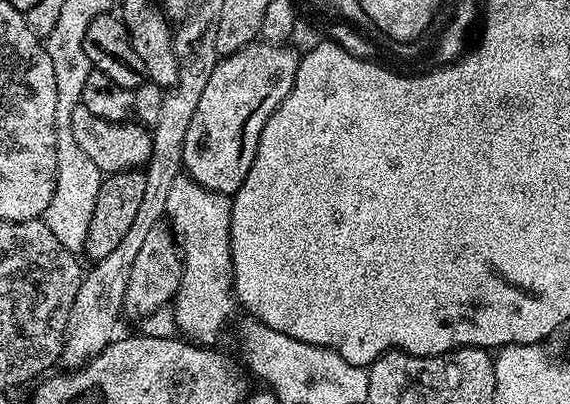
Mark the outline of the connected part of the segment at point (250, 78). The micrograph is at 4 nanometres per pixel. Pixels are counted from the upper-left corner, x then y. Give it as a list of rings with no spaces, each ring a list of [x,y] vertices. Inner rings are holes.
[[[256,41],[237,53],[222,56],[213,69],[205,90],[201,92],[197,113],[193,113],[193,121],[189,121],[189,133],[185,133],[183,154],[184,172],[196,179],[205,189],[229,196],[234,196],[235,192],[241,189],[253,165],[253,157],[257,153],[261,133],[271,114],[279,108],[281,101],[289,93],[295,80],[300,56],[294,55],[289,48],[290,46],[287,45]]]

